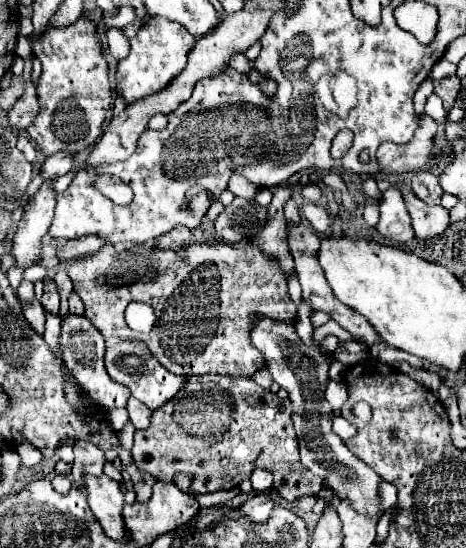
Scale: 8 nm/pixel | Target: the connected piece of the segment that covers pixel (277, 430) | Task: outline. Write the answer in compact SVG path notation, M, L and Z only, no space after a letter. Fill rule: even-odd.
M187 376L181 392L153 412L149 428L135 430L131 454L135 464L157 480L175 482L177 474L193 476L189 486L193 494L237 488L239 482L249 480L255 468L265 468L275 478L275 492L287 502L295 502L301 496L317 496L323 488L323 480L303 468L291 416L292 406L288 398L279 399L276 394L265 392L255 380L245 380L245 376L201 376L195 382L189 382Z

